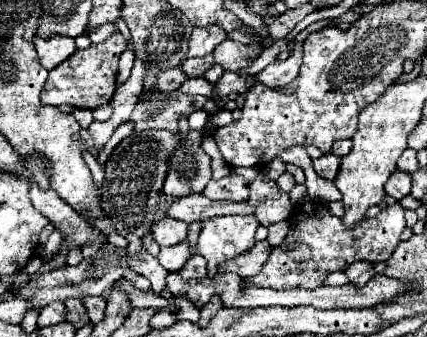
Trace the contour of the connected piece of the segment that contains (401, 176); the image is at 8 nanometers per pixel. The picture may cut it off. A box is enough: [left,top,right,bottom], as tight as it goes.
[385,170,411,200]

